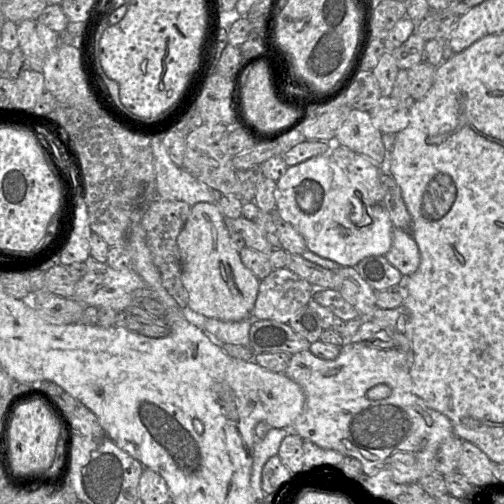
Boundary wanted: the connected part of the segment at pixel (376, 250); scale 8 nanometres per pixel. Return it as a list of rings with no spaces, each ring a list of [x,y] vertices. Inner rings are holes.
[[[331,151],[329,155],[318,155],[289,166],[276,182],[275,199],[275,210],[302,234],[306,249],[343,267],[355,267],[365,257],[385,255],[392,246],[394,227],[388,211],[382,204],[364,201],[360,191],[340,176]]]

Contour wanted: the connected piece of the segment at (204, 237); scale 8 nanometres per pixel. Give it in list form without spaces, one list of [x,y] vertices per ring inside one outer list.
[[[200,202],[191,206],[189,217],[177,238],[181,257],[182,282],[191,310],[223,321],[242,321],[251,316],[260,280],[241,261],[226,218],[217,203]]]

